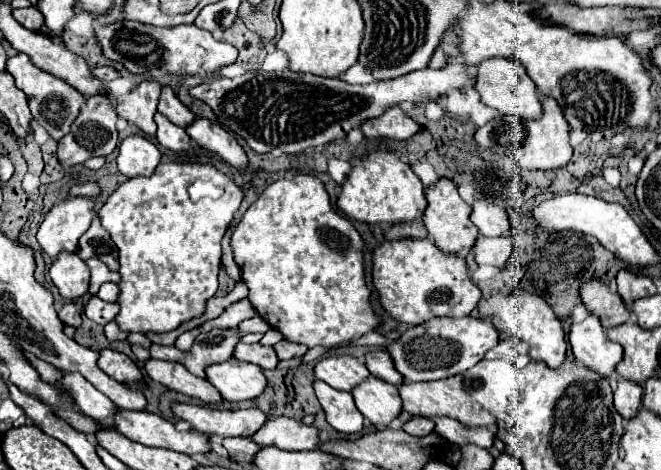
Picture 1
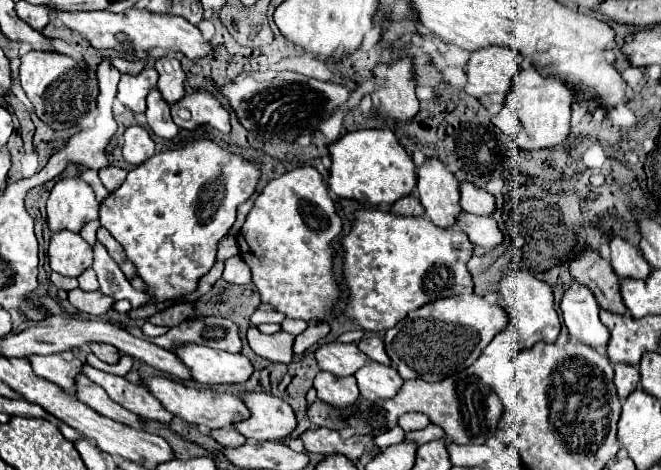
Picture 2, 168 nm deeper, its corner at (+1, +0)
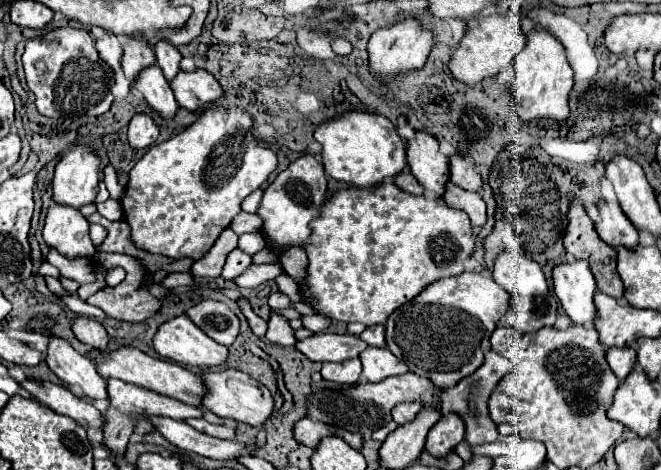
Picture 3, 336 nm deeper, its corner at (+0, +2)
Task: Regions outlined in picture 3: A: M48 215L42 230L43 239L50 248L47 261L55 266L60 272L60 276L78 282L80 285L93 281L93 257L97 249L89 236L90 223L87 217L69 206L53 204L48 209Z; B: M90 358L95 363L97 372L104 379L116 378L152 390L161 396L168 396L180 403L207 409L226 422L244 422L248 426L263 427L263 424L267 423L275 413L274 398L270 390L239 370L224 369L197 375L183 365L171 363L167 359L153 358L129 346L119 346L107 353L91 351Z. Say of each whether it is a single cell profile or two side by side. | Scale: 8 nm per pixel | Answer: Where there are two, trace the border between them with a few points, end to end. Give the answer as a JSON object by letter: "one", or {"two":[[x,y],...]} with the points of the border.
{"A":{"two":[[50,248],[52,247],[57,250],[68,259],[89,258],[91,260]]},"B":{"two":[[202,375],[203,383],[207,388],[207,393],[202,400],[203,407]]}}

